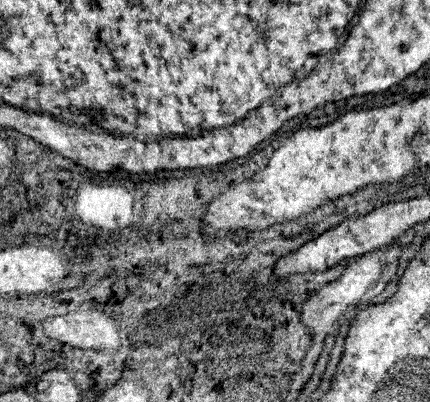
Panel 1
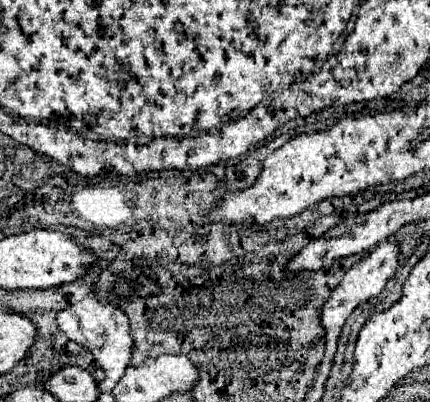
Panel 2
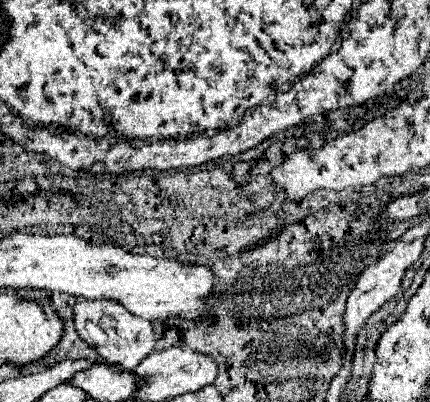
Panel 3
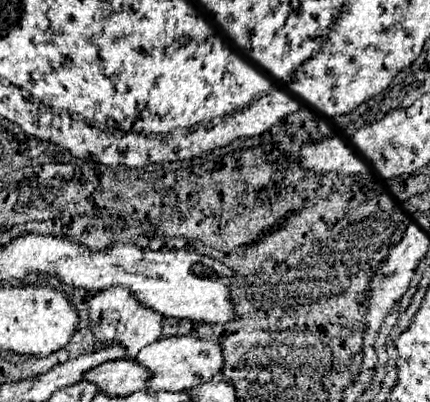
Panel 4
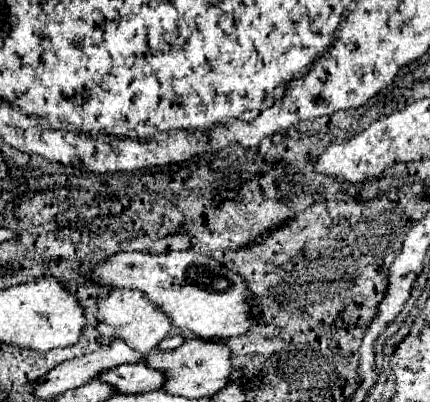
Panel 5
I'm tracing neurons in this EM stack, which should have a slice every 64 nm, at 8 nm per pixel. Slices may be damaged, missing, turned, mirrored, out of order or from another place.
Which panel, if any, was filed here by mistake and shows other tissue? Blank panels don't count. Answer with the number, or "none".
none

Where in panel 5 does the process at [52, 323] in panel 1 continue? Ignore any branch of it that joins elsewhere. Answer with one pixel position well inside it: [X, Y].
[123, 314]

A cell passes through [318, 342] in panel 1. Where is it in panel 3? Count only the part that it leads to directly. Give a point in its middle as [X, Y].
[380, 282]

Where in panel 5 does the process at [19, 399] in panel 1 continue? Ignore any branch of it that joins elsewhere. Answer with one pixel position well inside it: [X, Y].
[81, 401]

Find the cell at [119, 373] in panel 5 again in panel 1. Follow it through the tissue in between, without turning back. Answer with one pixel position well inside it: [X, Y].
[55, 389]

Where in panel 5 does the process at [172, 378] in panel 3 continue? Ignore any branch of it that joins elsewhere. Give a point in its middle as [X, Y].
[196, 370]

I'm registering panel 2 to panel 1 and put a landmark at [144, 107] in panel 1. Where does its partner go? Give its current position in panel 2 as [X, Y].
[139, 108]

